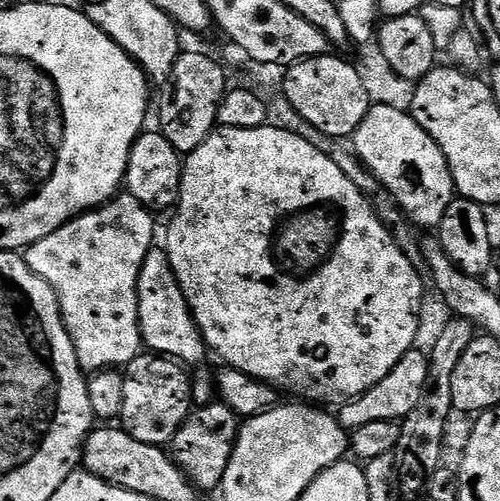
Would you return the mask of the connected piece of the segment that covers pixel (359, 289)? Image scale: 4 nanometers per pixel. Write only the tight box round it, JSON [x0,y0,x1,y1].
[163,123,427,407]

